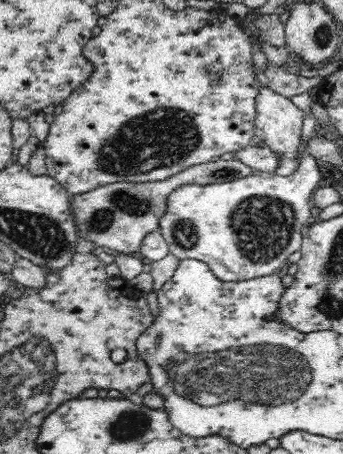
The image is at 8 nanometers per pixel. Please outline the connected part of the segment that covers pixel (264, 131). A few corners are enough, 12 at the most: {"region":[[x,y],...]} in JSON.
{"region":[[261,88],[255,136],[277,156],[280,176],[301,163],[305,114]]}

